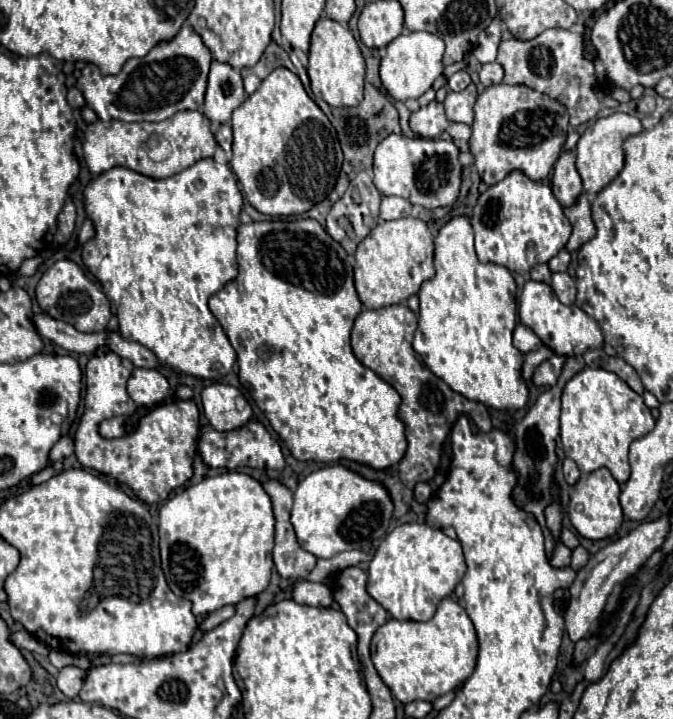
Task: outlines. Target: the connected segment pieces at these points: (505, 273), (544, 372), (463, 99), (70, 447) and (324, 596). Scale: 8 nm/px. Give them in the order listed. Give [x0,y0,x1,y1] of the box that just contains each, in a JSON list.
[[414,215,528,409],[532,355,564,387],[444,83,476,125],[49,435,74,461],[292,579,334,607]]

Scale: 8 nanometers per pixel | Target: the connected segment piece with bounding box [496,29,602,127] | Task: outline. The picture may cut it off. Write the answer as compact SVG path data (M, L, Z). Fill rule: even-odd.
M548 29L530 41L510 39L502 41L498 47L498 59L504 67L504 83L510 85L526 85L534 91L548 95L550 99L560 101L568 115L570 125L578 127L590 119L594 119L600 111L600 89L596 87L596 71L594 63L584 59L582 53L582 35L566 29Z

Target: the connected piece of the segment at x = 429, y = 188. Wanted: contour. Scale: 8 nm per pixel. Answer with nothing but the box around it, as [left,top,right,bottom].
[374,135,460,209]

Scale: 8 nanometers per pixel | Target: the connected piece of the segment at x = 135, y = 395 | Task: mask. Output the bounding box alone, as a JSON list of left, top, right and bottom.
[128,367,168,407]

